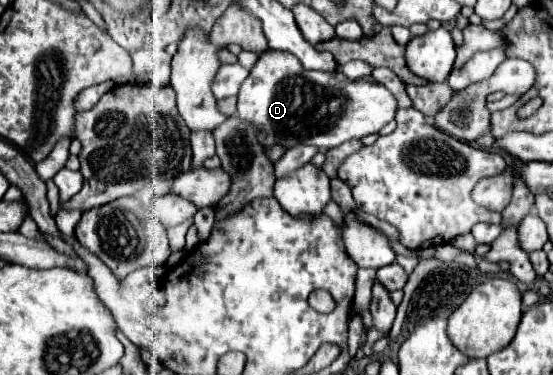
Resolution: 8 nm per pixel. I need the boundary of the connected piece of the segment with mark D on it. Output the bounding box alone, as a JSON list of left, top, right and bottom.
[238,49,396,149]

